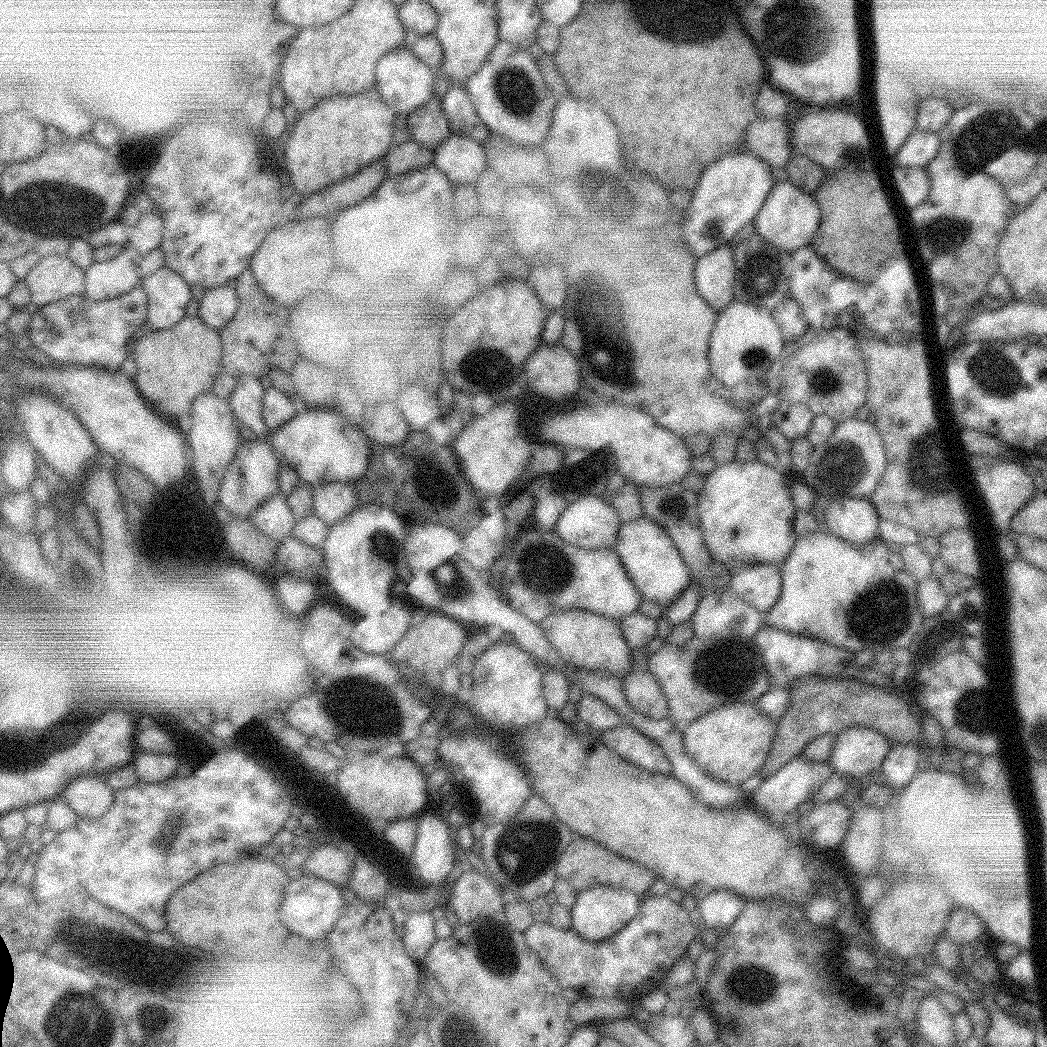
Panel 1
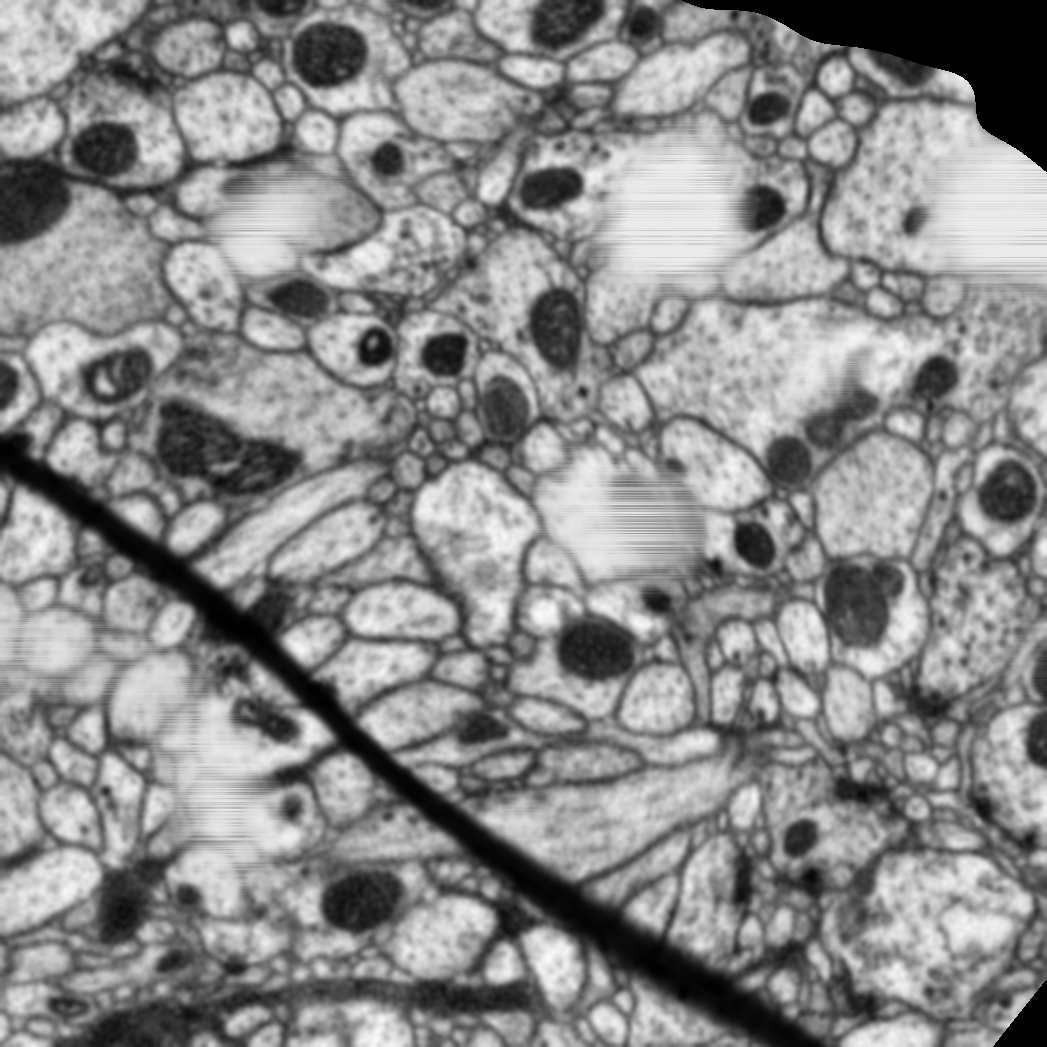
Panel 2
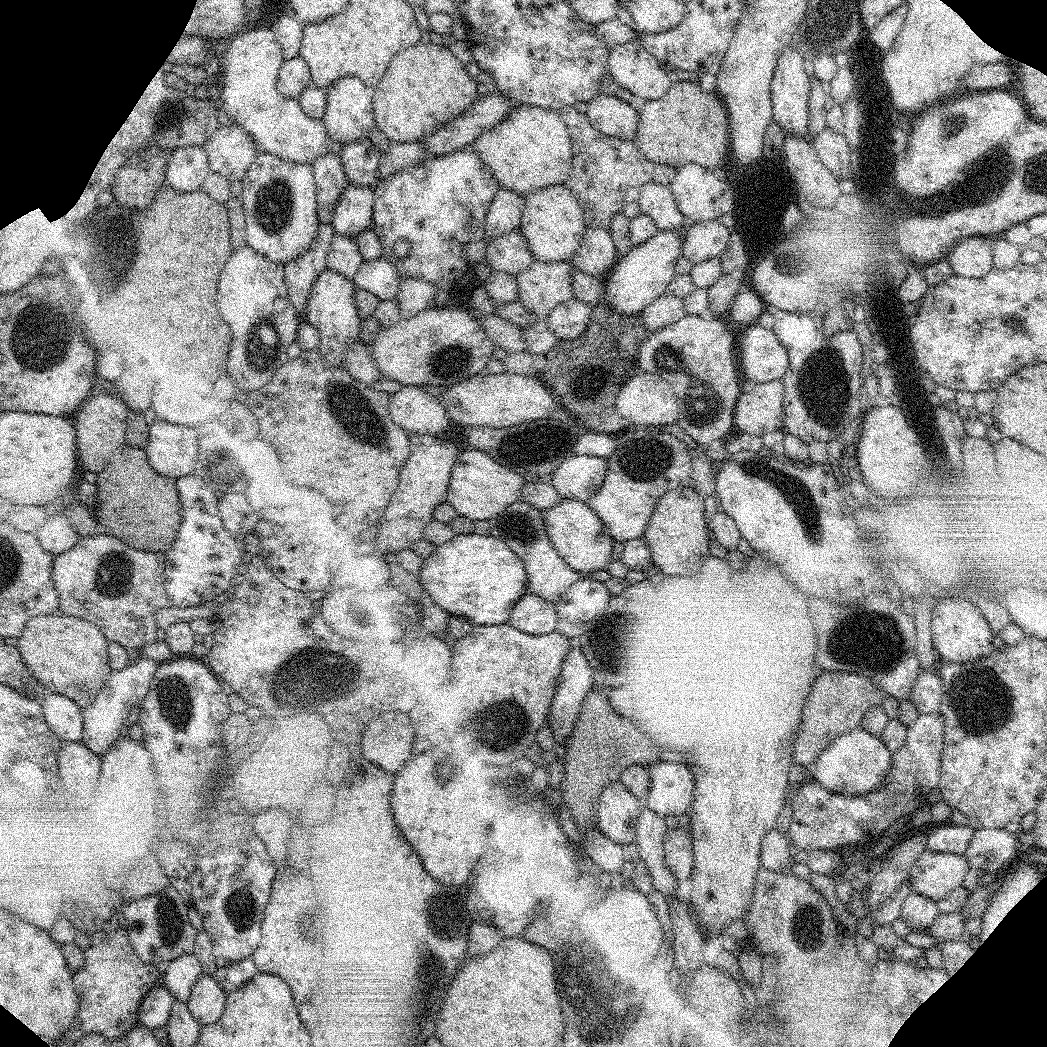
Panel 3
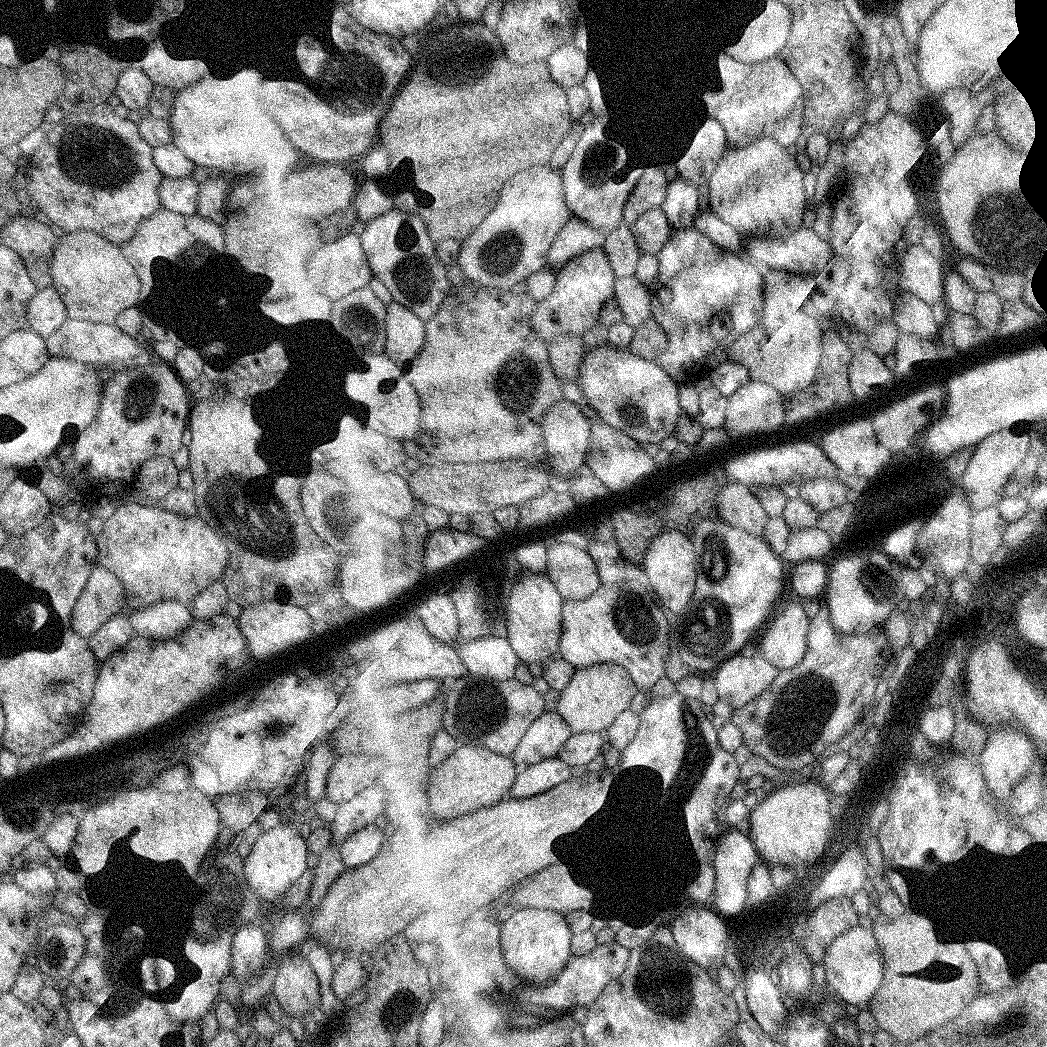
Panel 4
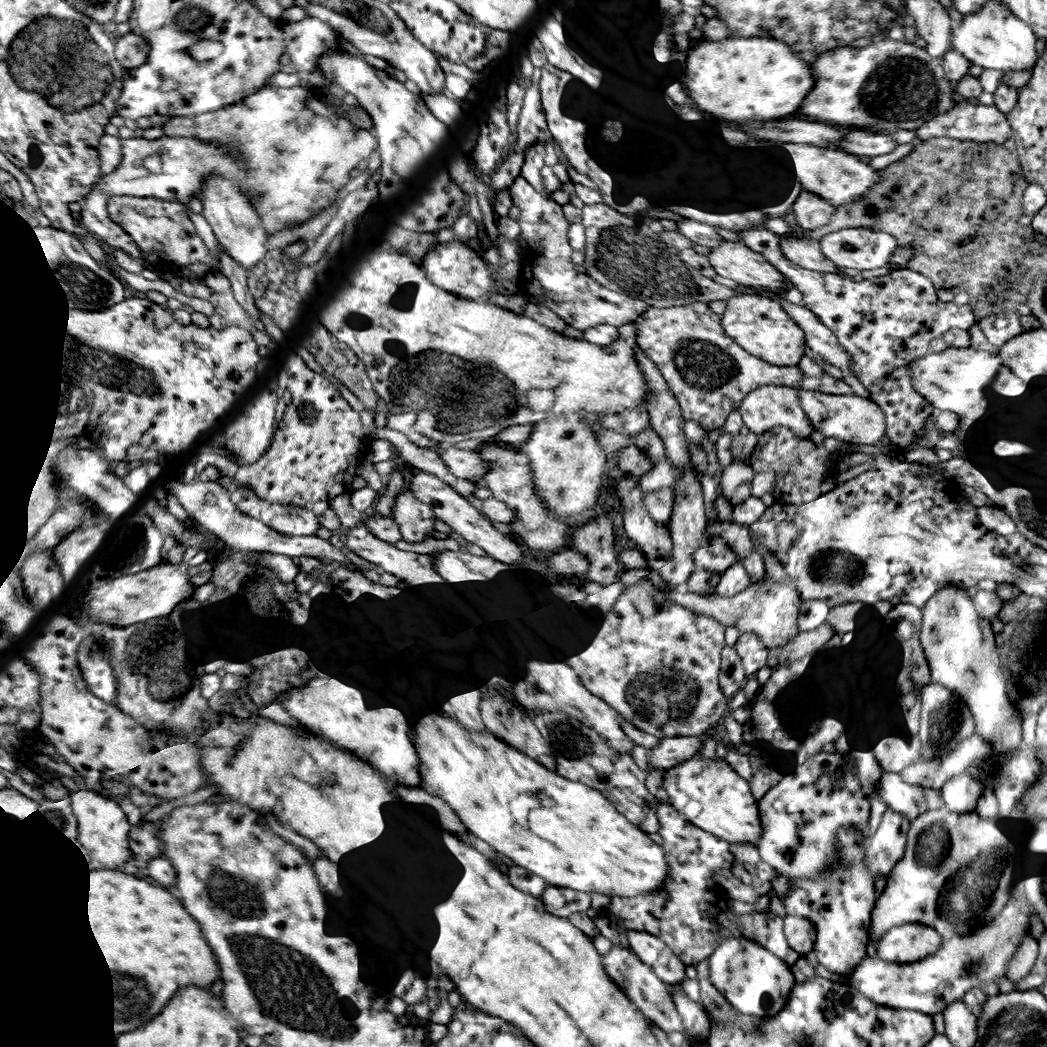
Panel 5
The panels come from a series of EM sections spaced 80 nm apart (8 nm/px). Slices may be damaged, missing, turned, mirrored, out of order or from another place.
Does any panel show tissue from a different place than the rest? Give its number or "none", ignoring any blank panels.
5

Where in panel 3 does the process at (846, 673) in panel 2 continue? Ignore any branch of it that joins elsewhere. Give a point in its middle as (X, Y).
(721, 1000)

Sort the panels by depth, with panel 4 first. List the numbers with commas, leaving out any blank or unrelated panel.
4, 3, 1, 2

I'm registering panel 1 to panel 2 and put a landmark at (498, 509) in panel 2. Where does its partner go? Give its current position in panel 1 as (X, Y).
(764, 525)

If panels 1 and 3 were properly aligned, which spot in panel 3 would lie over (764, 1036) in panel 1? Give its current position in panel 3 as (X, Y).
(835, 965)

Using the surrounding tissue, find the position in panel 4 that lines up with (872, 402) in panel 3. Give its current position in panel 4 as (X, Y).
(818, 777)

